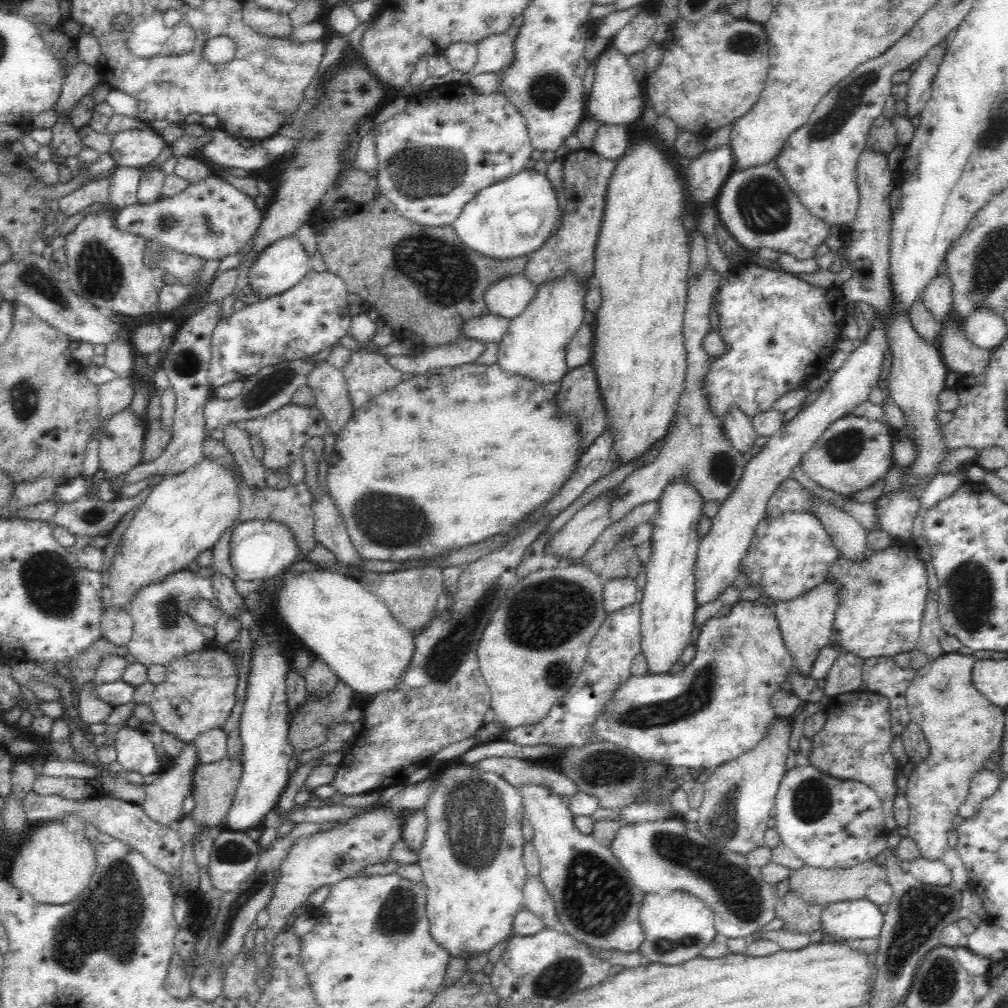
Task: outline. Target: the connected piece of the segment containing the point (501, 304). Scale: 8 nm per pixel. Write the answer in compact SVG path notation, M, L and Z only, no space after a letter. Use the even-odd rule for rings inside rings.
M516 274L497 281L484 293L488 313L514 319L531 304L537 286L524 274Z

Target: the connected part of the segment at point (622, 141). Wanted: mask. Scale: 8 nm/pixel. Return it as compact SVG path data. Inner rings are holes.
M597 122L597 130L591 150L610 160L618 160L630 144L630 136L626 128L616 124Z

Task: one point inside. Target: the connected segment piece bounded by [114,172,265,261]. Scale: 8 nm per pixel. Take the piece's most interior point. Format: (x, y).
(211, 219)

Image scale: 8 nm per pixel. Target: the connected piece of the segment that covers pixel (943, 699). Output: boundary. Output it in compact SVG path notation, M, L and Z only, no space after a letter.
M945 653L916 670L904 694L911 722L920 726L929 749L929 756L916 763L912 774L907 778L907 790L904 792L910 807L907 836L916 841L922 857L930 861L938 861L949 849L947 832L952 831L953 820L959 815L960 806L970 798L970 784L974 776L990 766L992 754L1002 753L1005 709L992 704L974 688L972 669L975 662L972 655Z

